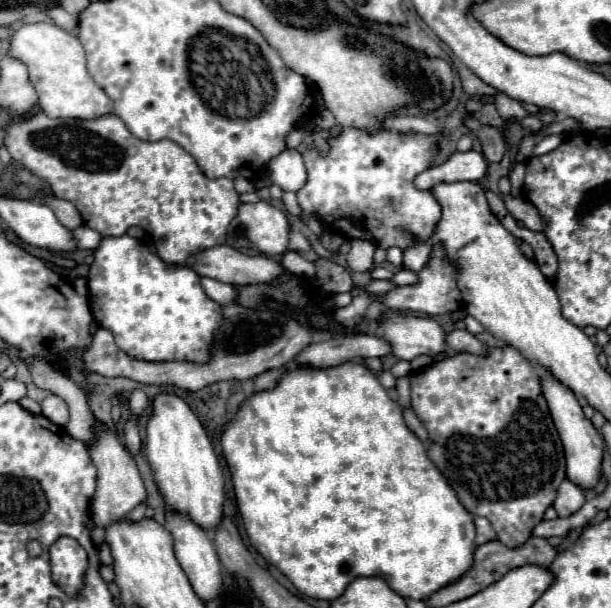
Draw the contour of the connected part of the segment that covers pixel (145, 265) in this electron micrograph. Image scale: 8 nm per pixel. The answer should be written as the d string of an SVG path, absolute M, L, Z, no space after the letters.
M128 234L118 238L102 238L100 246L94 250L94 262L88 274L88 300L94 320L98 326L112 330L118 348L132 358L148 362L184 358L192 358L192 362L204 362L204 358L208 358L208 342L212 342L212 330L216 330L222 320L220 304L204 294L200 276L194 270L164 264L146 248L144 242Z

